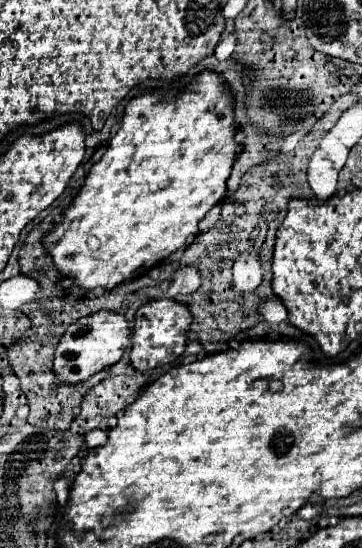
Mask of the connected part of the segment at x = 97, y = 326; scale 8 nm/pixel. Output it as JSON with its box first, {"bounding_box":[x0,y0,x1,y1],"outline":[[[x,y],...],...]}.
{"bounding_box":[54,311,130,383],"outline":[[[98,311],[94,315],[82,317],[78,323],[70,325],[66,335],[62,337],[56,349],[56,357],[54,357],[54,373],[60,377],[60,381],[80,383],[92,377],[94,373],[120,361],[128,345],[130,345],[130,327],[122,313]]]}

